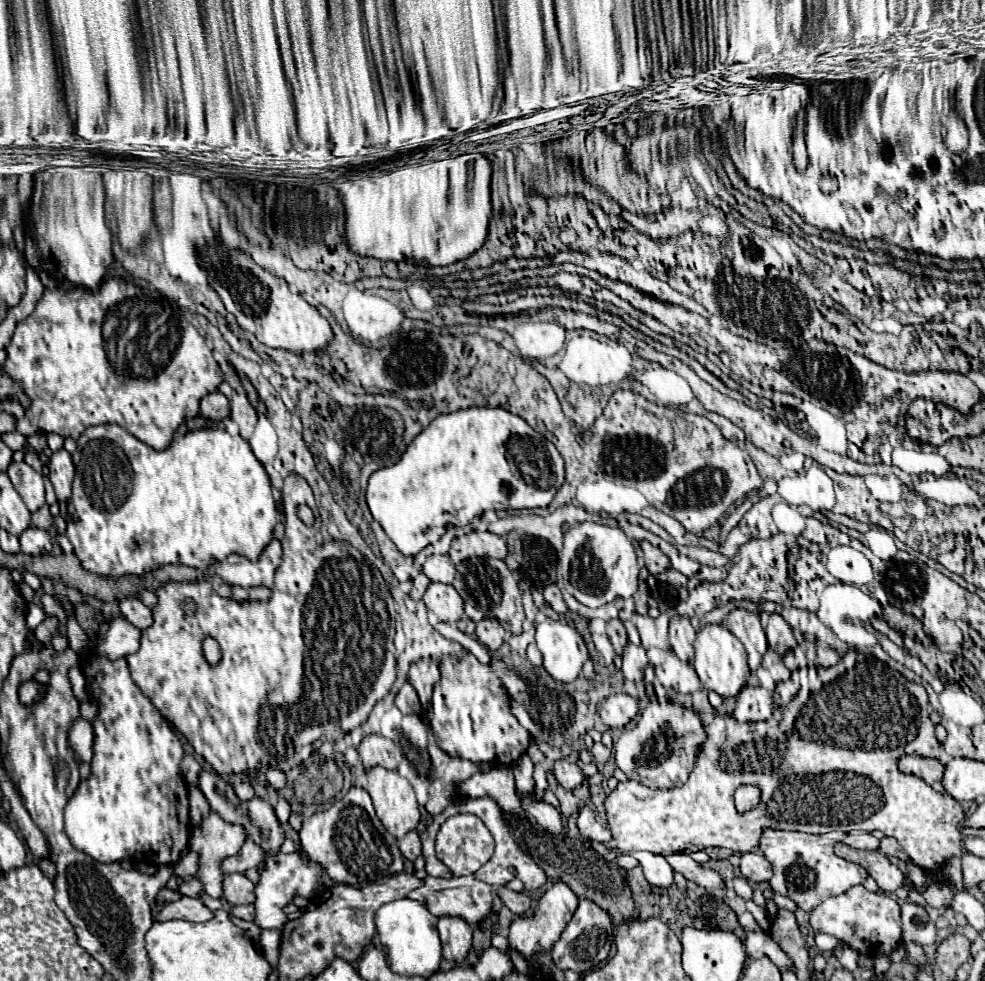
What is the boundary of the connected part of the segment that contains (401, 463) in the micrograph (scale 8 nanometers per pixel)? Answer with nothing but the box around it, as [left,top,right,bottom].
[366,408,562,556]

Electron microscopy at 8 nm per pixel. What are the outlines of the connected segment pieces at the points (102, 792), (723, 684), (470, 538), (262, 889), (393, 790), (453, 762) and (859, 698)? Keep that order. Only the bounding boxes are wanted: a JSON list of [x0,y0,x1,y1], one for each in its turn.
[[66,652,190,866],[694,624,748,698],[449,532,506,567],[254,852,322,930],[366,766,420,840],[426,742,478,816],[606,650,964,882]]

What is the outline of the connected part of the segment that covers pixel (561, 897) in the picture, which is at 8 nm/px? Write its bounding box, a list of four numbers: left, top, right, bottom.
[508,882,578,958]

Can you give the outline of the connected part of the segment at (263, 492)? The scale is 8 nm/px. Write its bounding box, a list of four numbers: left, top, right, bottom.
[66,424,278,576]

